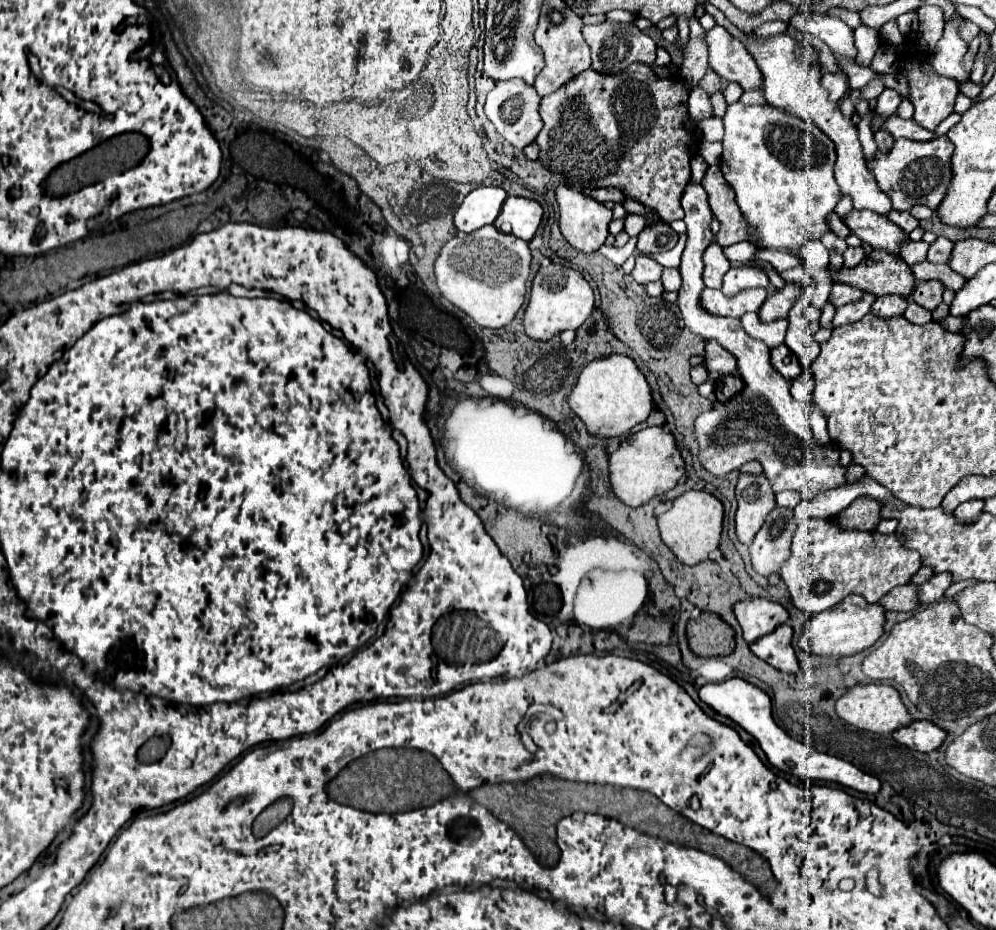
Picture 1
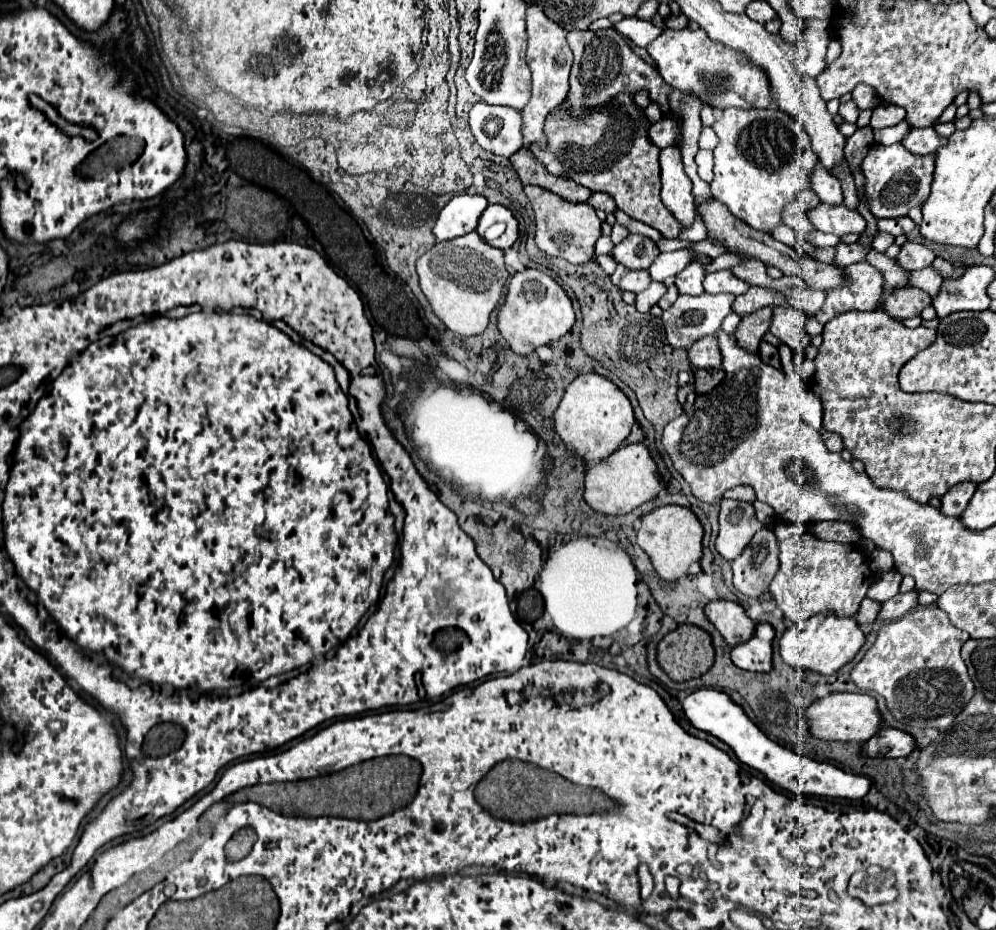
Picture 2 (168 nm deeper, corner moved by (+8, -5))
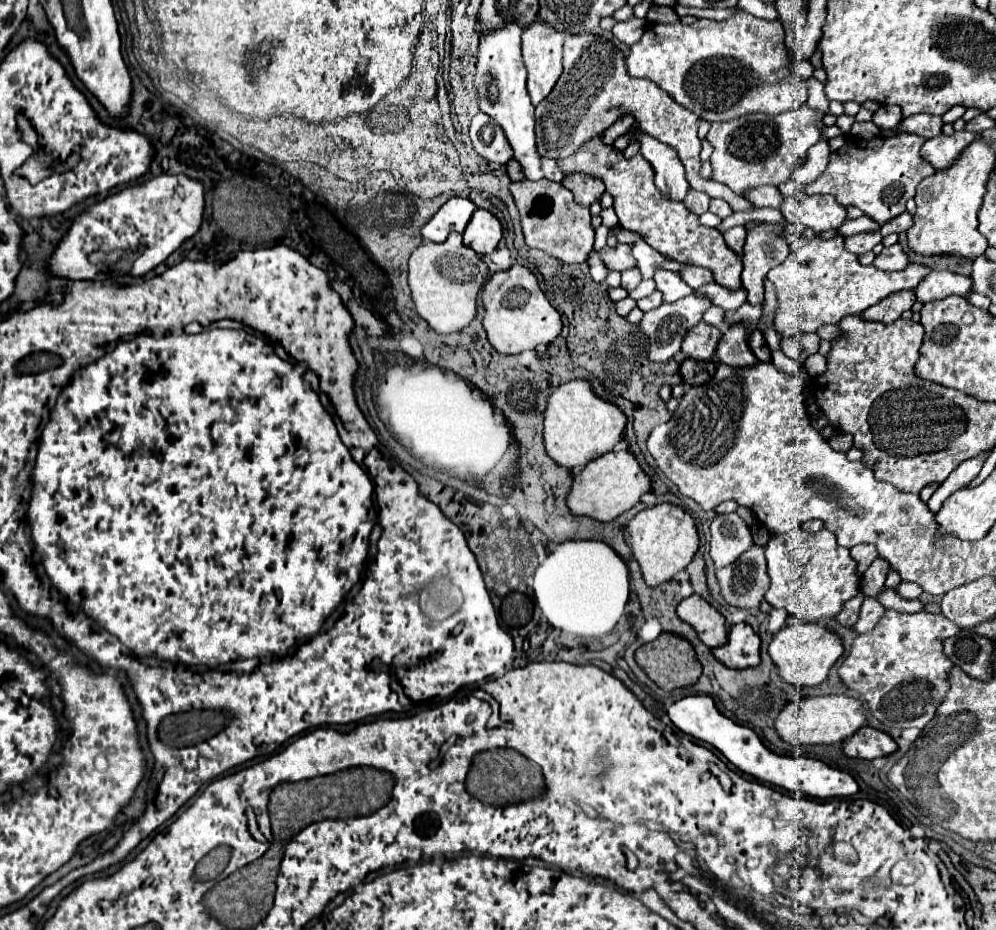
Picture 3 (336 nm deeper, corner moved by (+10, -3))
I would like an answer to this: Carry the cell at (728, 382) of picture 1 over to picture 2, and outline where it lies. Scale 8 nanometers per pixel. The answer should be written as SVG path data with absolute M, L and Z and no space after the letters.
M697 369L695 371L697 395L703 395L703 393L709 393L711 389L715 389L723 381L723 377L725 377L723 369Z

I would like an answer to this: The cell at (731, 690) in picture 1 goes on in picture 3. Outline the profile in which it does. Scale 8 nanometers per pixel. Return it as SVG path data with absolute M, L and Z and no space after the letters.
M689 695L689 697L683 697L683 699L675 701L669 707L667 715L683 733L717 747L737 769L753 775L755 779L759 779L763 783L777 785L790 796L804 795L817 797L817 799L851 798L859 791L857 781L847 771L833 769L833 767L829 767L827 763L823 763L819 759L789 757L789 755L777 755L777 753L769 751L761 743L759 735L753 729L737 725L731 719L727 719L723 713L719 713L719 709L715 707L715 701L713 701L711 695Z

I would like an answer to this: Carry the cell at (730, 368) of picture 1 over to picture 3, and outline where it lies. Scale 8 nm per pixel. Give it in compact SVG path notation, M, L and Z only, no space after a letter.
M699 323L699 327L693 327L687 333L687 339L683 339L683 355L697 361L709 361L715 355L715 349L719 345L721 331L713 325Z

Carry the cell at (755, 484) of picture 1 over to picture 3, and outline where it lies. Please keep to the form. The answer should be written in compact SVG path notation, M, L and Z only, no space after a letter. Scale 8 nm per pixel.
M737 513L715 515L711 523L711 559L721 569L733 563L741 553L753 545L749 525Z

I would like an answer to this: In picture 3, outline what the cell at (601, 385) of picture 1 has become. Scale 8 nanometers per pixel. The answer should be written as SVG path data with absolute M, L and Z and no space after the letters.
M573 379L569 383L559 385L547 403L545 409L545 449L547 455L571 471L579 471L589 461L613 451L617 441L623 437L627 425L625 413L615 405L609 403L593 391L591 381L587 379Z

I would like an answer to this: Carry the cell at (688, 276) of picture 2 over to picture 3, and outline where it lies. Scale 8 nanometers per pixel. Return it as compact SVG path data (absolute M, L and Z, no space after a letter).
M659 269L653 279L657 283L657 289L663 293L663 301L667 301L667 303L677 301L677 299L693 293L693 289L683 281L683 277L677 271Z

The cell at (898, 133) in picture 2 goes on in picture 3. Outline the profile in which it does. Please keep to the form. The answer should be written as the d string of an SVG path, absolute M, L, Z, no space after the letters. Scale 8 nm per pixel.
M911 115L901 119L901 123L893 129L883 129L881 135L883 137L893 137L899 133L915 133L919 137L935 137L941 133L943 127L943 119L941 115Z

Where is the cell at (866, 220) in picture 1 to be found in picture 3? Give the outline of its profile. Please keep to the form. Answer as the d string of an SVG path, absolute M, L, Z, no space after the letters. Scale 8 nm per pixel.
M799 191L793 197L785 197L781 213L789 223L809 227L817 233L839 229L847 219L847 211L831 195L807 195Z

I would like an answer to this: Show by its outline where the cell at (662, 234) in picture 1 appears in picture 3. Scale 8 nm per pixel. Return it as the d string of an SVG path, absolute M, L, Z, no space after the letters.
M619 243L619 245L615 245L615 247L603 247L603 249L599 251L599 257L603 259L603 263L605 263L609 269L625 271L625 269L637 267L637 261L635 261L631 249L633 249L633 245Z

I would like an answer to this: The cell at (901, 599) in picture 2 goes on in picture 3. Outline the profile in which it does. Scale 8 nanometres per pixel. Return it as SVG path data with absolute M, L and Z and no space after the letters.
M867 597L861 605L861 615L859 615L859 621L853 625L853 629L857 633L867 633L875 627L875 623L883 617L885 613L885 607L875 599L875 597Z

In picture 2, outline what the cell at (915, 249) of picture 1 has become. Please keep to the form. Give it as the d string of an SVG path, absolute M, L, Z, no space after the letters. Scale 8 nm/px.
M877 231L875 235L873 235L873 249L877 249L877 251L885 251L891 243L893 243L893 237L891 235L887 235L887 233L881 233L881 231Z

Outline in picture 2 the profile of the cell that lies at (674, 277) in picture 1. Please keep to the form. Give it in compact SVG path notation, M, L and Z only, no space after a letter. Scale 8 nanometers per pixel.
M653 281L645 291L637 293L637 297L635 297L635 309L637 309L639 313L647 313L649 307L655 305L655 303L661 299L661 295L663 295L665 291L667 291L667 289L665 289L663 283Z

